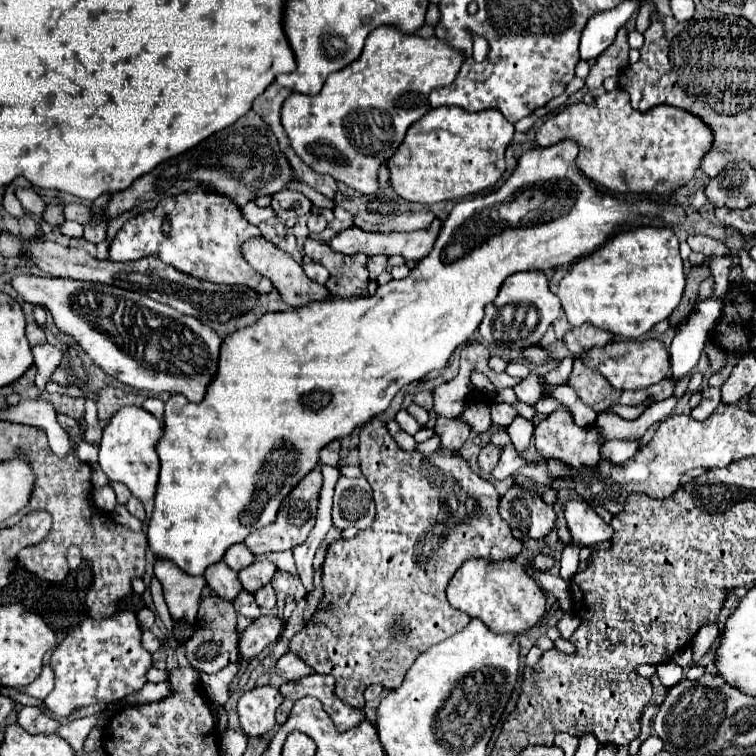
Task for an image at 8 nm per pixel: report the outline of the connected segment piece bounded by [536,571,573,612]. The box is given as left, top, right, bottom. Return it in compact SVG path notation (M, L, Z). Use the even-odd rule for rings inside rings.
M538 572L537 581L541 588L548 593L553 594L559 601L564 611L573 609L572 589L570 581L565 581L560 576L550 574L550 572Z

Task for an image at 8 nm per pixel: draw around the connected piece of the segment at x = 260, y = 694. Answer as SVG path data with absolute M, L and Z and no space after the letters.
M271 685L245 691L239 699L237 711L241 719L241 729L247 733L247 737L261 737L271 731L275 725L275 711L281 703L283 695Z

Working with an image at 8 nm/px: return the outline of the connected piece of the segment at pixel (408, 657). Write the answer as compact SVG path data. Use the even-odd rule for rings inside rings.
M367 421L363 427L361 427L361 441L359 441L359 459L361 459L361 473L365 475L365 479L369 481L369 485L373 487L373 499L375 499L375 507L377 507L377 515L375 515L375 521L369 529L363 529L359 531L355 537L351 539L337 539L333 541L329 547L327 547L327 553L325 553L325 563L323 563L323 575L321 575L321 581L323 581L323 597L319 599L319 605L317 605L317 611L313 613L313 617L307 621L307 625L289 641L289 649L291 653L295 653L301 661L305 661L315 673L329 673L335 677L335 695L355 707L355 709L363 709L365 705L365 699L363 699L363 691L373 685L373 683L381 683L383 687L387 689L397 689L403 681L403 675L409 671L409 667L415 663L415 659L427 651L431 645L435 643L441 643L443 639L459 633L467 623L469 623L469 617L463 613L463 611L455 611L447 597L445 597L445 589L453 577L453 573L459 569L459 565L471 557L485 557L485 559L491 559L491 561L501 561L501 559L507 559L507 557L517 557L523 549L523 541L521 539L515 539L513 533L511 533L511 527L501 519L499 515L499 493L497 489L493 487L493 483L489 479L483 479L479 477L471 467L469 463L457 455L455 451L449 451L449 449L443 449L439 447L433 455L425 457L421 455L419 451L403 451L395 439L391 437L391 433L387 431L385 423L383 421Z

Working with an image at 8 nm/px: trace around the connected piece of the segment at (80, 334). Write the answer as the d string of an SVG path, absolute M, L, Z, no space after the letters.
M17 275L11 279L13 289L19 293L19 297L31 305L45 307L59 331L65 335L71 335L81 349L89 355L89 359L101 367L107 375L115 377L117 381L149 391L153 395L159 395L163 391L167 393L183 393L189 397L189 401L199 403L205 395L205 387L211 383L217 361L219 361L219 347L221 339L219 335L203 325L195 317L187 317L159 301L153 301L147 295L119 289L113 285L101 285L91 281L75 281L75 279L63 279L63 277L37 277L37 275Z

